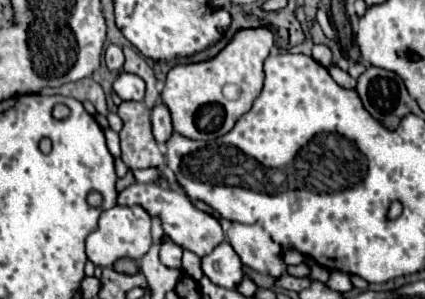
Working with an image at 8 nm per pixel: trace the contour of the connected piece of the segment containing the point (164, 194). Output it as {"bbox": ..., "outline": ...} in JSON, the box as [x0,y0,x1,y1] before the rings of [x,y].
{"bbox":[118,183,226,257],"outline":[[[134,183],[126,189],[122,189],[118,193],[118,203],[120,205],[142,205],[150,215],[160,215],[162,219],[162,227],[164,227],[164,233],[174,241],[178,243],[182,249],[188,249],[192,253],[196,253],[198,257],[204,257],[208,255],[214,247],[218,247],[226,233],[220,225],[220,221],[216,217],[212,217],[210,213],[206,211],[200,211],[192,205],[192,201],[188,199],[186,193],[176,193],[172,189],[166,189],[166,187],[160,187],[156,183]]]}

